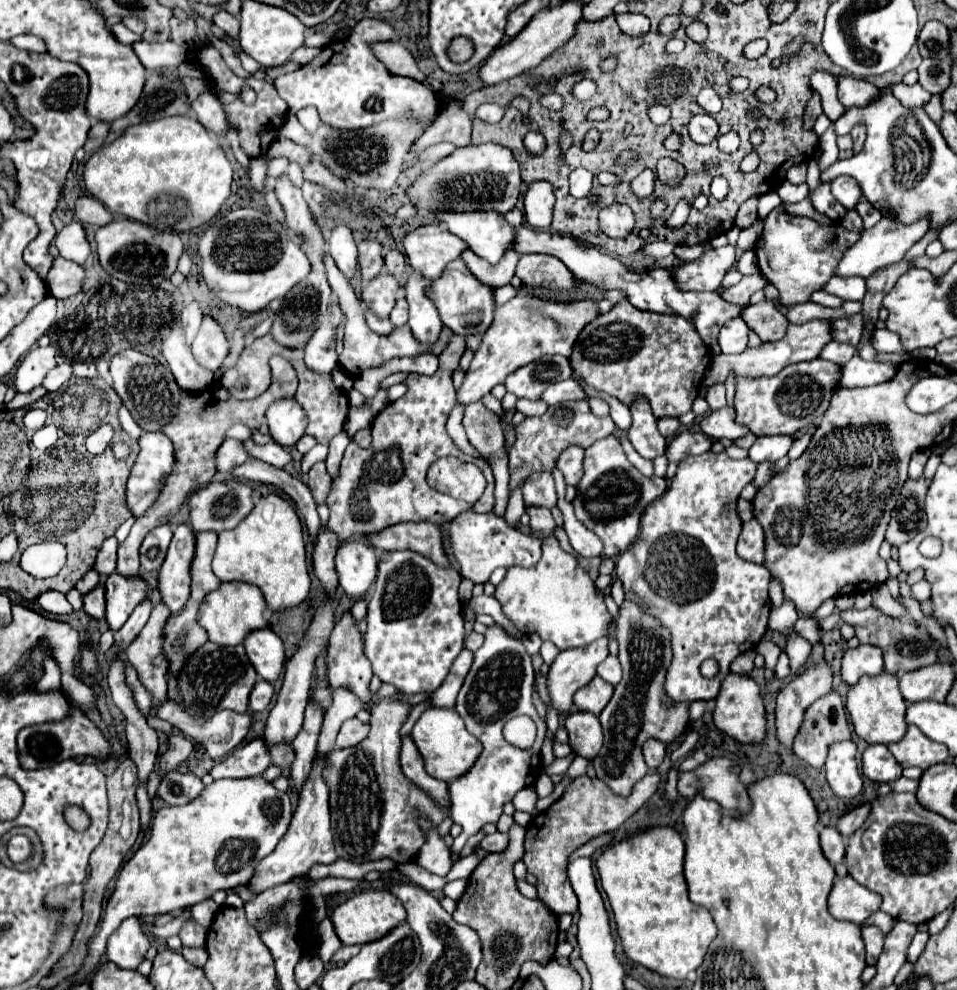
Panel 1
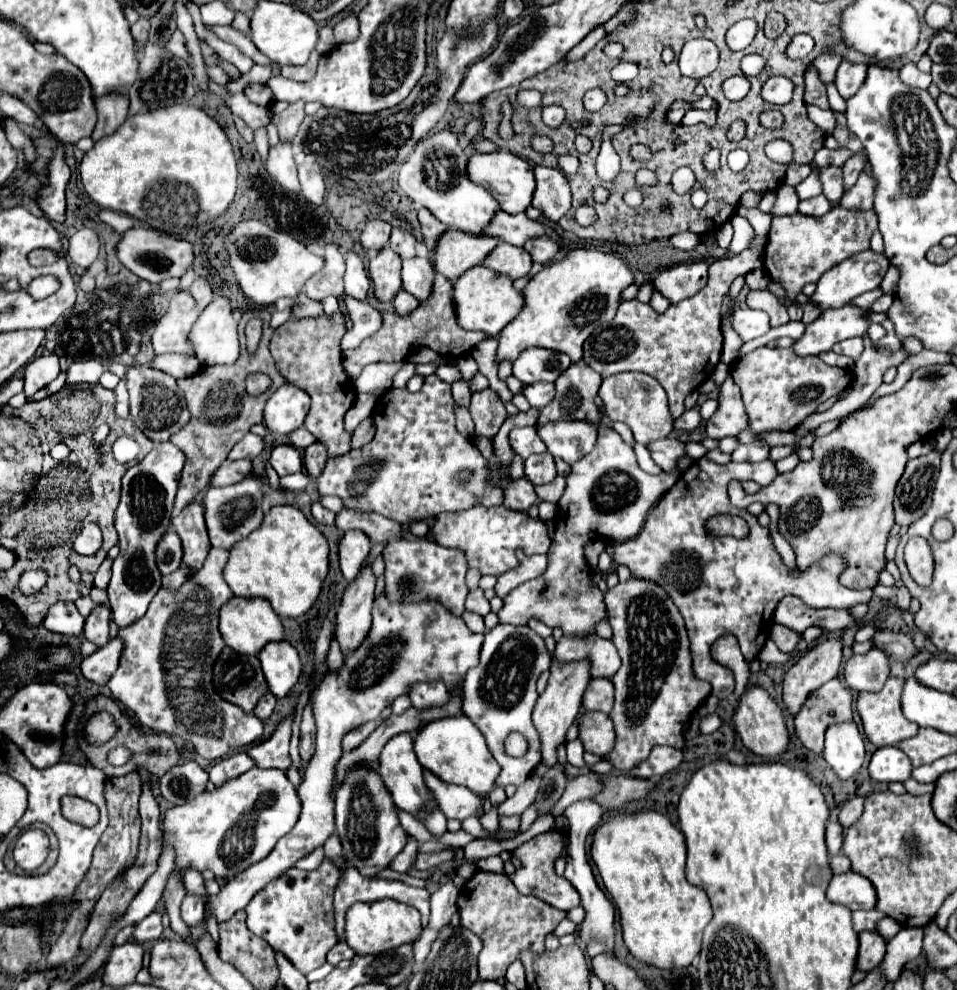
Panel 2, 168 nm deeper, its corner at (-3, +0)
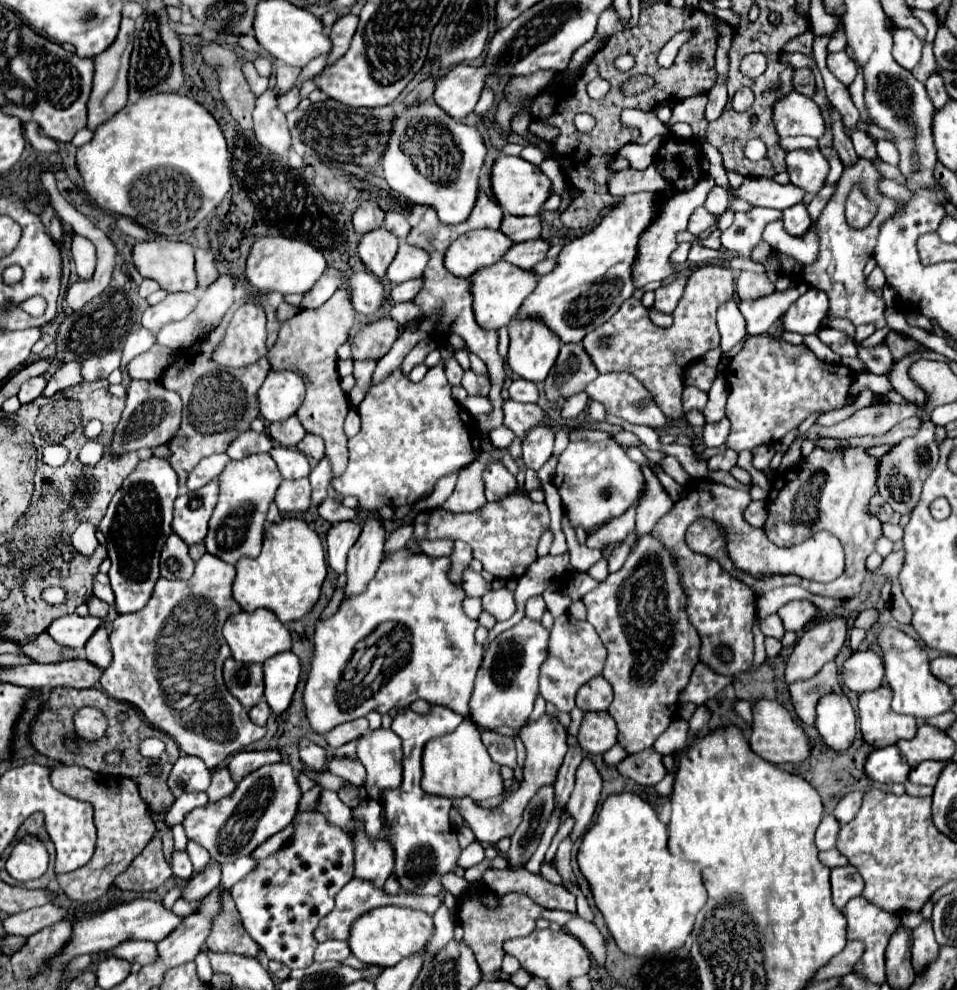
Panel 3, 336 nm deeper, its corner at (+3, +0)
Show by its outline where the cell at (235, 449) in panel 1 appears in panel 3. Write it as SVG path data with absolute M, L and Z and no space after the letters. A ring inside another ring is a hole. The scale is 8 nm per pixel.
M244 431L232 441L232 445L228 447L226 453L230 455L230 459L242 459L252 453L268 453L270 449L272 449L272 443L266 437L266 433Z

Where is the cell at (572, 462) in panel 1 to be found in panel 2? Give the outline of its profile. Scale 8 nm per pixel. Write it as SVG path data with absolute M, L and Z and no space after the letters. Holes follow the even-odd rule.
M548 421L536 425L536 431L548 451L570 465L594 449L598 439L598 427L588 421Z

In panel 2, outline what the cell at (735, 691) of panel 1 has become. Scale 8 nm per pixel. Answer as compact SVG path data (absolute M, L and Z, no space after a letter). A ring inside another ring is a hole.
M750 687L742 695L738 709L734 713L734 725L736 725L736 731L740 733L746 749L750 749L752 753L756 753L760 757L776 757L776 755L782 755L788 751L790 735L786 729L784 713L762 687Z

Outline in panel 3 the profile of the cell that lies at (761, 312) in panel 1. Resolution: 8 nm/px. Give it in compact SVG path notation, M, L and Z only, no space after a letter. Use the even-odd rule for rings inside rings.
M740 273L736 279L736 293L742 301L748 299L758 299L758 297L768 297L772 293L772 289L776 289L768 277L762 273Z

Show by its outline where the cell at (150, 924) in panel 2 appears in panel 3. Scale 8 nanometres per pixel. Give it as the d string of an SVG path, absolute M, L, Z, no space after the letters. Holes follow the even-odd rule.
M136 899L132 903L124 903L124 905L116 905L114 909L96 915L92 919L84 919L80 923L76 923L72 927L72 941L68 941L68 945L64 947L64 953L60 953L60 957L56 957L54 965L60 963L68 963L72 961L76 955L84 955L84 953L102 953L108 949L114 949L126 941L154 941L158 943L162 937L166 937L172 929L176 929L176 925L182 921L182 917L174 915L172 911L164 909L162 903L156 901L148 901L148 899Z

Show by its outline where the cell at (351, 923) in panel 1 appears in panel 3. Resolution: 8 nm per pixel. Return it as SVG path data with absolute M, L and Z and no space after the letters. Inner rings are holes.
M390 905L390 907L372 909L364 913L362 917L358 917L350 927L348 945L350 945L352 955L360 959L362 963L392 967L408 955L422 953L432 933L434 933L434 923L430 915L416 911L416 909L404 909L404 907Z

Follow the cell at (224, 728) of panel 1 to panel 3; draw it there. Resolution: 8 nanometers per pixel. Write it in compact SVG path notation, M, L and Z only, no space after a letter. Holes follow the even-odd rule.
M204 553L196 563L194 575L190 579L170 581L160 577L152 599L144 609L128 615L118 615L114 621L110 633L114 657L112 665L104 669L100 679L102 689L110 697L134 705L152 727L170 735L186 755L200 757L208 769L218 767L232 753L266 735L266 727L250 721L248 711L228 693L222 681L222 665L230 657L230 647L222 637L222 625L228 615L240 611L240 605L236 605L232 597L234 573L234 567L226 565L220 557Z

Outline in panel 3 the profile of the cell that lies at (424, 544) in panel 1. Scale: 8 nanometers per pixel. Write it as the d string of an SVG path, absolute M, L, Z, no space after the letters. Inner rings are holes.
M326 499L326 501L320 505L318 515L320 515L322 519L326 519L328 523L356 521L356 519L358 519L358 511L356 511L356 509L344 507L344 505L340 505L338 501L334 501L334 499Z

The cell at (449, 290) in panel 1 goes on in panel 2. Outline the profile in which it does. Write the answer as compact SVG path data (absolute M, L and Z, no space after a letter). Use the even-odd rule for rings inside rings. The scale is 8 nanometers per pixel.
M476 265L476 267L468 269L454 283L454 303L456 303L458 323L464 329L498 335L520 313L520 309L524 305L524 295L522 295L522 291L514 289L514 283L506 273L502 275L484 265Z

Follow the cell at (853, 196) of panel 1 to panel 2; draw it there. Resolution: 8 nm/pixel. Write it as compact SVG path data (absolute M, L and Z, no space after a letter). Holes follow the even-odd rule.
M820 167L818 169L818 179L822 183L822 193L826 199L836 205L842 197L842 169L840 167Z

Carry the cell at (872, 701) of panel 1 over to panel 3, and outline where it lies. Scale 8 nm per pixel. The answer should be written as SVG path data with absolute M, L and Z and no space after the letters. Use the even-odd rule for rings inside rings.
M878 687L860 695L858 717L866 743L872 747L888 747L900 739L912 739L916 733L916 721L912 717L900 717L890 709L892 689Z

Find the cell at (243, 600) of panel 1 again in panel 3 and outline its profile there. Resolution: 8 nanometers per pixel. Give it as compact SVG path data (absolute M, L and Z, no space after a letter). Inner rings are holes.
M256 609L252 613L240 611L240 613L230 615L226 619L226 623L224 623L222 633L224 633L224 639L228 641L228 645L232 649L232 657L236 661L244 661L244 663L252 663L252 661L254 663L264 663L264 659L268 659L268 657L272 657L276 653L288 651L290 643L292 643L290 631L268 609Z

